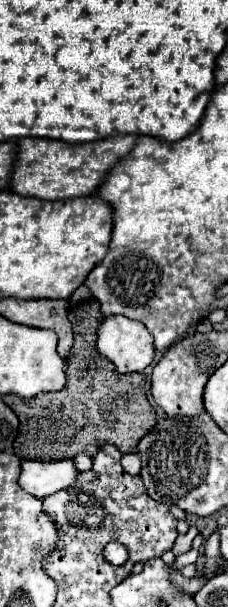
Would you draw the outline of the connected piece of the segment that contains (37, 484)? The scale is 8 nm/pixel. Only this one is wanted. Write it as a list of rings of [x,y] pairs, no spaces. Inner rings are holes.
[[[72,458],[58,460],[58,462],[38,462],[38,460],[24,460],[20,486],[30,492],[32,496],[46,498],[54,492],[70,488],[78,480],[78,468]]]

